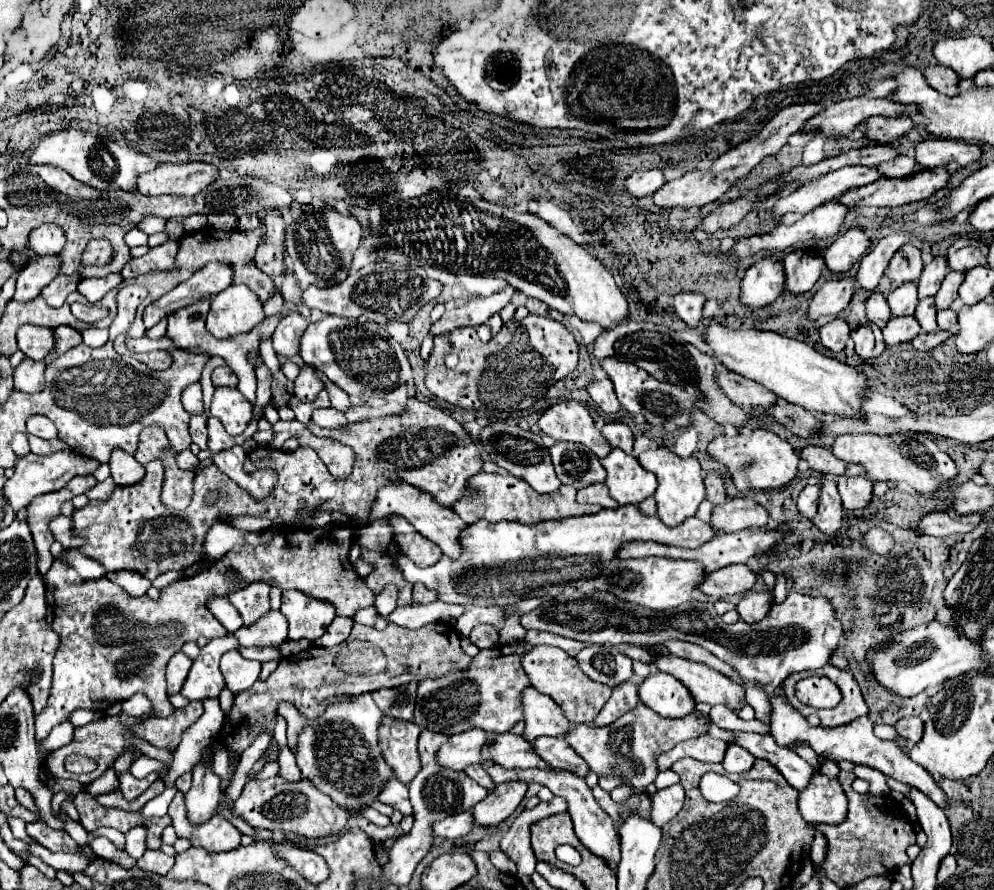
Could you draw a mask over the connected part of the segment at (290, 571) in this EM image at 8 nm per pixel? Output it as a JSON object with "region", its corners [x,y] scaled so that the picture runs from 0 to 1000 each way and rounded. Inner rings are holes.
{"region":[[[340,592],[340,599],[332,594],[300,594],[290,603],[278,601],[266,612],[233,617],[209,642],[163,662],[159,675],[149,669],[133,671],[109,651],[87,653],[68,633],[56,630],[44,646],[44,657],[54,662],[52,704],[60,713],[60,727],[54,738],[48,792],[36,803],[36,833],[44,833],[52,817],[68,810],[68,801],[74,797],[107,799],[113,790],[125,788],[137,776],[149,781],[159,803],[173,801],[165,763],[171,738],[187,720],[227,713],[225,702],[207,684],[207,675],[213,669],[227,671],[254,653],[270,653],[282,662],[296,660],[316,673],[330,675],[338,682],[338,691],[354,693],[360,684],[372,682],[377,669],[350,630],[352,612],[354,597],[346,592]]]}

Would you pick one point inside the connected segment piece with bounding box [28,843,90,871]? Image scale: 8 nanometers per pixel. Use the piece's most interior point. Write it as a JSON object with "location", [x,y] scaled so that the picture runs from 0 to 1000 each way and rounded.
{"location":[71,967]}

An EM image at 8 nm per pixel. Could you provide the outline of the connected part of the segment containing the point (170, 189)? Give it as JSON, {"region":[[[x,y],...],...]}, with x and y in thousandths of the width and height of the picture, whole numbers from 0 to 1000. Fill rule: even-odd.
{"region":[[[209,183],[159,185],[153,194],[139,201],[143,219],[197,219],[209,210],[219,197],[219,190]]]}

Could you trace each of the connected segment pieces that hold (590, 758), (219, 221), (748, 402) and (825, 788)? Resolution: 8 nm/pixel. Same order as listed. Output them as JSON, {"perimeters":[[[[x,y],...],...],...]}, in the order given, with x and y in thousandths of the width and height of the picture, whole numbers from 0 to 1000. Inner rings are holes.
{"perimeters":[[[[640,792],[632,801],[628,801],[620,812],[612,817],[596,817],[596,815],[579,815],[575,824],[569,826],[569,833],[588,851],[594,864],[606,871],[620,871],[628,878],[628,882],[636,884],[638,893],[648,893],[650,884],[658,880],[662,866],[662,851],[674,844],[678,837],[704,828],[712,824],[712,810],[700,803],[686,806],[686,808],[672,808],[664,806],[660,799],[652,797],[650,792]]],[[[213,242],[209,244],[209,253],[223,260],[235,260],[239,255],[239,244],[235,242]]],[[[724,419],[720,421],[722,424],[722,430],[726,435],[726,439],[742,455],[748,460],[748,464],[757,466],[757,460],[759,457],[767,457],[767,460],[773,460],[777,455],[783,453],[783,446],[769,437],[769,433],[761,430],[761,428],[755,428],[751,424],[744,424],[742,419]]],[[[821,864],[813,882],[803,893],[803,907],[811,922],[843,927],[851,918],[853,900],[843,873],[833,873]]]]}

